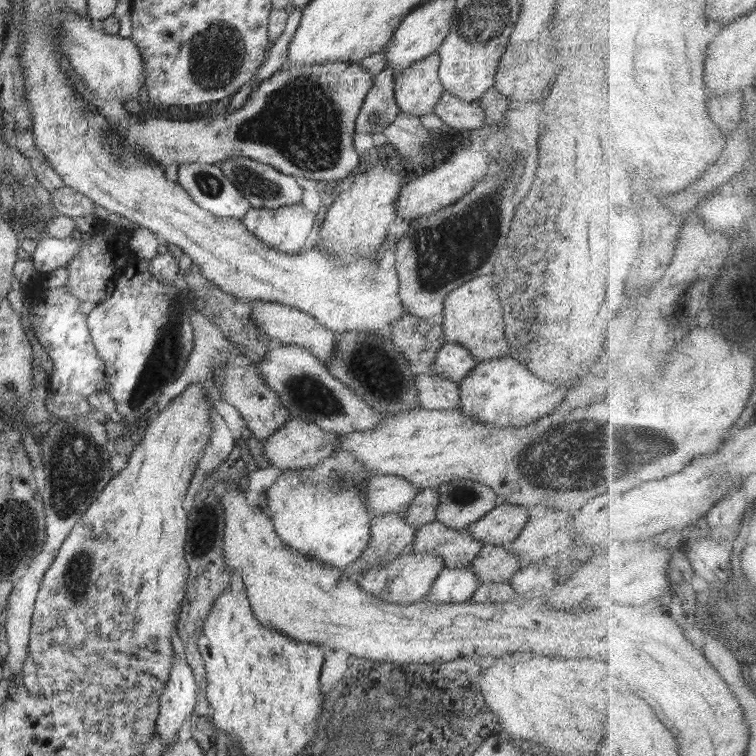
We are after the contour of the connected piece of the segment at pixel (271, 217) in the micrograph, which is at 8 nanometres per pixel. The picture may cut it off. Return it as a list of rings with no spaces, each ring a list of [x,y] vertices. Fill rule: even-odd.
[[[303,204],[278,209],[251,208],[242,218],[246,229],[264,245],[288,254],[304,250],[314,220],[316,212]]]

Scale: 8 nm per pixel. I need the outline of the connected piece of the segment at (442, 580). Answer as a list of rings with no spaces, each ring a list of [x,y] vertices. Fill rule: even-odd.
[[[470,566],[465,568],[444,568],[431,587],[425,600],[434,603],[461,603],[470,601],[479,588],[479,579]]]

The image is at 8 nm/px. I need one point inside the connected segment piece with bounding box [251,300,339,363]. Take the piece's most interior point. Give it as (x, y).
(286, 325)

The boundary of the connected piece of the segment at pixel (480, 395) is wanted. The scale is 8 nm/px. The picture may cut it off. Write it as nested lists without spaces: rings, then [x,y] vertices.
[[[512,354],[489,361],[479,361],[470,375],[458,382],[458,386],[461,398],[459,408],[462,413],[474,421],[496,427],[526,426],[554,412],[566,396],[564,383],[559,386],[544,381]]]

